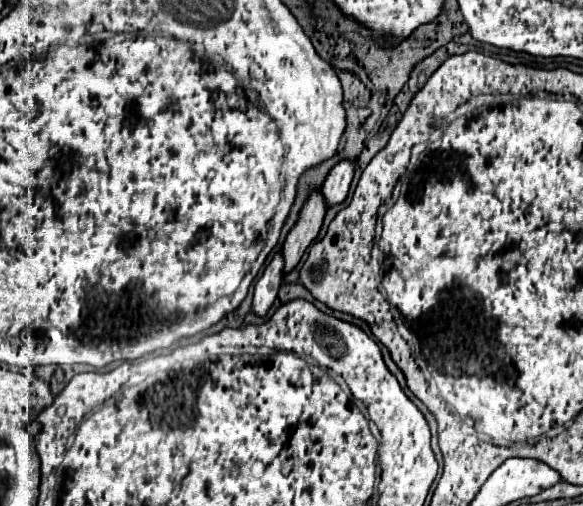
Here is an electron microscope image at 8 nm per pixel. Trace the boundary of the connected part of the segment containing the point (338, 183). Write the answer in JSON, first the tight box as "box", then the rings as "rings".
{"box":[322,163,354,207],"rings":[[[338,163],[328,179],[324,181],[324,187],[322,187],[322,195],[326,199],[326,207],[332,207],[332,205],[338,205],[346,199],[348,195],[348,187],[350,187],[350,181],[352,181],[352,175],[354,175],[354,163]]]}

